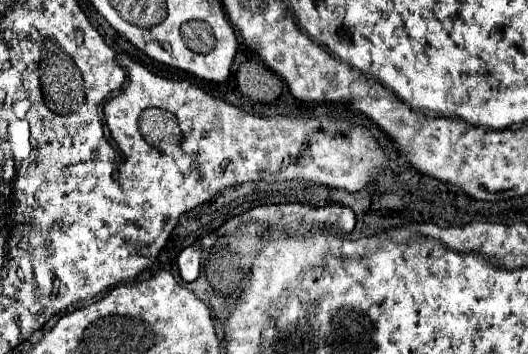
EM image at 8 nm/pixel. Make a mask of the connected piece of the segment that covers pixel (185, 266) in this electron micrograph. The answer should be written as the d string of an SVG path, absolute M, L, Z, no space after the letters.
M185 248L185 250L179 254L177 264L179 264L181 278L183 278L185 282L193 282L193 280L197 280L199 270L201 270L201 252L199 252L197 248Z

